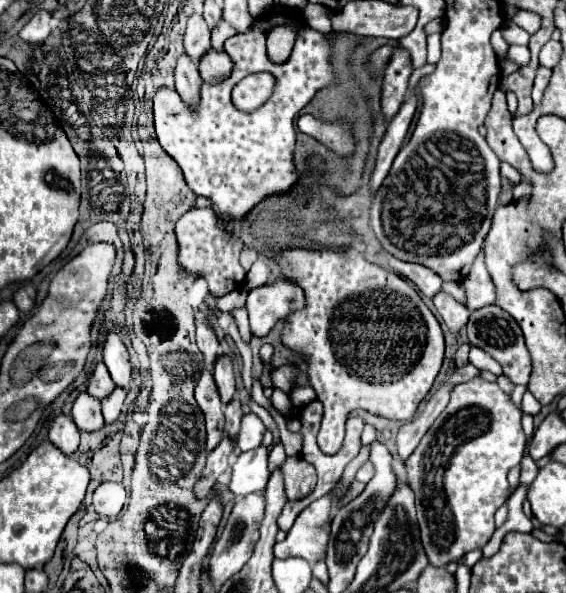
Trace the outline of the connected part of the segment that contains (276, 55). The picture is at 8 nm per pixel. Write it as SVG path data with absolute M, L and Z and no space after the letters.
M290 23L288 25L276 25L276 27L272 27L272 31L268 31L268 39L266 39L268 57L274 63L284 63L288 59L298 31L300 31L300 27L290 25Z

